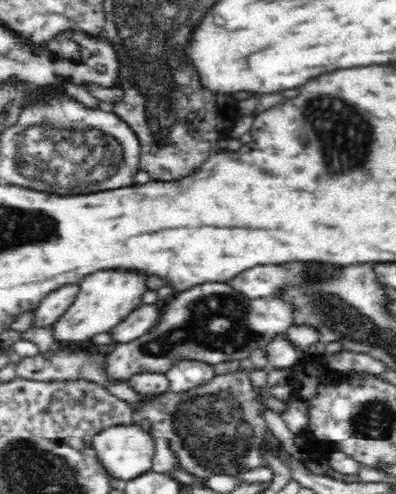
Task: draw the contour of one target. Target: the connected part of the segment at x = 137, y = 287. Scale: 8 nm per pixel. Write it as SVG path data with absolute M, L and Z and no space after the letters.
M104 270L87 275L79 284L79 290L66 314L60 316L53 325L53 340L65 346L79 346L91 341L95 334L110 333L135 308L141 306L143 293L147 290L145 276L123 271Z

